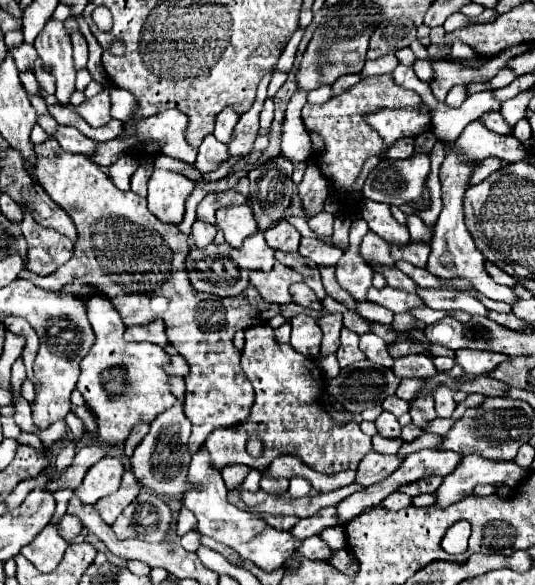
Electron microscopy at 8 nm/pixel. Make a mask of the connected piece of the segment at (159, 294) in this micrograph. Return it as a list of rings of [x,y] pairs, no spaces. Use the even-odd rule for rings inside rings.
[[[49,137],[45,143],[35,145],[33,179],[75,221],[79,239],[73,257],[65,265],[51,275],[33,275],[29,281],[57,293],[63,285],[79,279],[107,297],[127,327],[147,325],[155,319],[165,321],[169,343],[191,367],[185,377],[185,415],[193,425],[187,449],[189,455],[195,455],[211,431],[231,429],[247,421],[255,391],[239,365],[241,353],[233,345],[233,335],[239,329],[267,323],[279,313],[279,305],[265,301],[253,287],[235,297],[235,309],[225,307],[217,295],[195,291],[185,267],[191,251],[189,235],[181,233],[175,223],[163,223],[149,213],[143,197],[117,189],[87,155],[67,153],[55,141]]]

